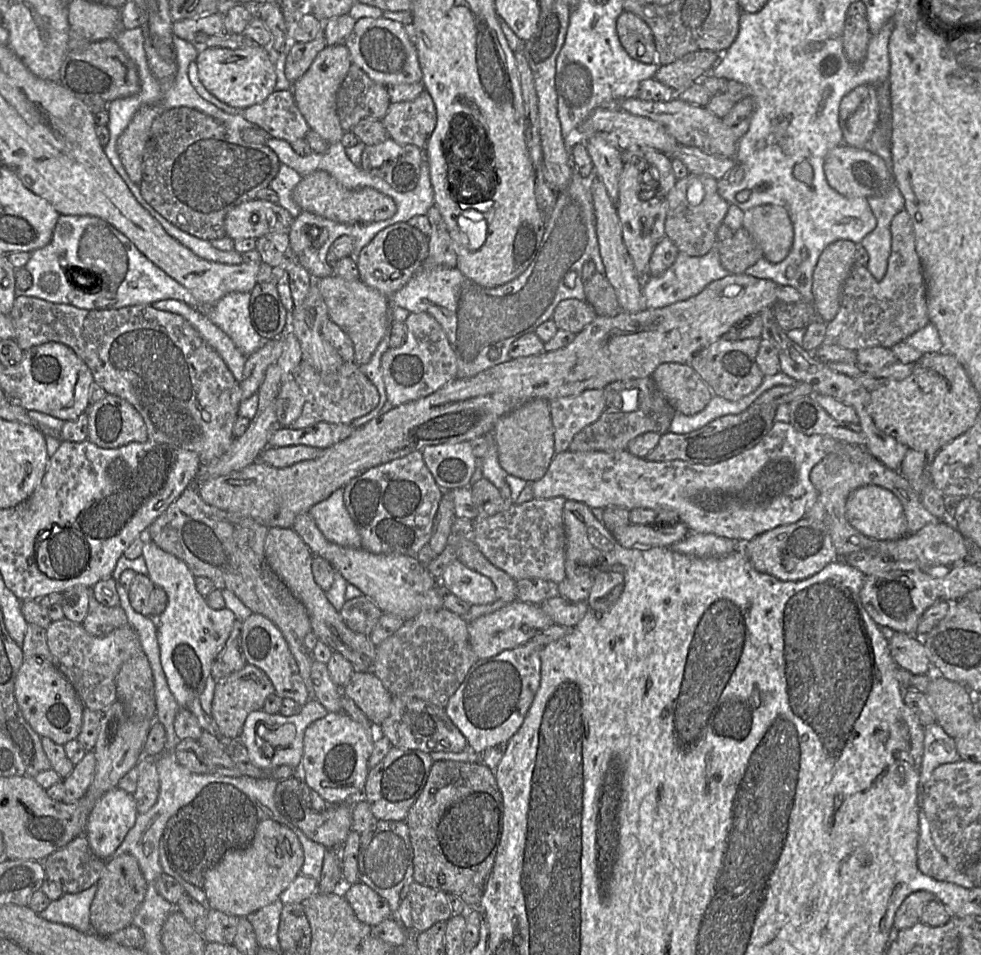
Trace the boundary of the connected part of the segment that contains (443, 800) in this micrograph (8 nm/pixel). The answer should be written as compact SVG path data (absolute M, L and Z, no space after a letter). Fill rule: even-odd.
M440 760L432 764L426 784L408 811L405 822L409 829L410 841L413 849L413 881L419 884L438 889L446 894L452 894L462 899L468 908L478 908L485 891L485 887L493 865L500 843L503 824L503 799L501 791L496 782L494 771L478 762L459 762L452 760Z

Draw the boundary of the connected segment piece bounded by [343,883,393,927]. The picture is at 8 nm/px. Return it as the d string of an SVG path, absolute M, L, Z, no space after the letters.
M363 883L352 884L343 896L357 918L371 927L393 915L388 902Z

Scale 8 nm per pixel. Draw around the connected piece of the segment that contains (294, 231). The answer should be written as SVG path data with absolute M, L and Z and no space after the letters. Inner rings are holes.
M301 211L291 225L289 234L289 249L294 253L297 263L303 266L314 279L334 275L333 268L326 262L330 243L312 242L311 238L321 238L329 231L316 228L315 217L311 212ZM309 228L313 228L307 234Z

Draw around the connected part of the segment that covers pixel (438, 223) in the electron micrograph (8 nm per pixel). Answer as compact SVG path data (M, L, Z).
M433 205L426 213L430 223L429 255L423 265L438 265L448 268L457 266L457 255L448 228L439 212Z

